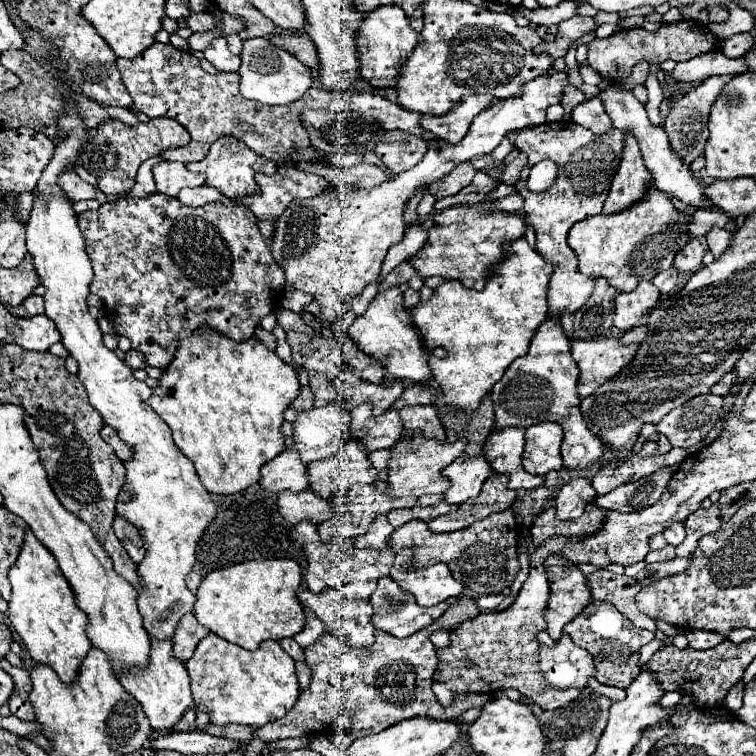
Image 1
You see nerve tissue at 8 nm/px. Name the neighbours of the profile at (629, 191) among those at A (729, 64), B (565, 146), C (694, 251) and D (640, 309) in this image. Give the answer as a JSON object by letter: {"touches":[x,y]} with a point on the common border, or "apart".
{"A":"apart","B":{"touches":[614,174]},"C":"apart","D":"apart"}

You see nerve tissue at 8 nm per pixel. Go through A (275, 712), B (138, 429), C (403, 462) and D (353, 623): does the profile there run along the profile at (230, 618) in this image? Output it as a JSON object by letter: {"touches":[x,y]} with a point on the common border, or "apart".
{"A":{"touches":[239,645]},"B":{"touches":[194,602]},"C":"apart","D":{"touches":[298,600]}}

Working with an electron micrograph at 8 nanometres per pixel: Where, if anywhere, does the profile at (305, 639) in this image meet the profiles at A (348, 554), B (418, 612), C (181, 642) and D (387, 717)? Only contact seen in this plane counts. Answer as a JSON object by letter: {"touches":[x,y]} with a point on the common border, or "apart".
{"A":"apart","B":"apart","C":"apart","D":{"touches":[314,641]}}

